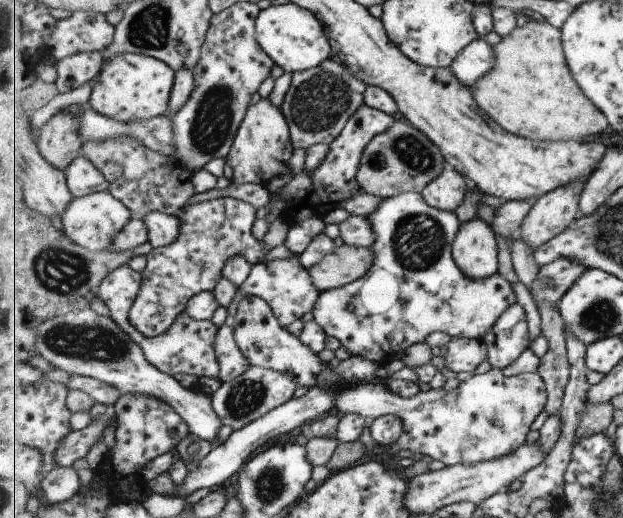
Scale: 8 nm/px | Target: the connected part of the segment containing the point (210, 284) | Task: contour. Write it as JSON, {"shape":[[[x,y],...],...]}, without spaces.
{"shape":[[[219,197],[187,204],[181,217],[181,233],[176,242],[154,247],[147,256],[142,288],[134,295],[129,310],[130,322],[144,336],[157,337],[170,330],[176,319],[187,310],[192,297],[213,291],[223,278],[224,267],[236,255],[244,255],[253,265],[264,262],[264,244],[252,234],[256,208],[242,200]]]}

